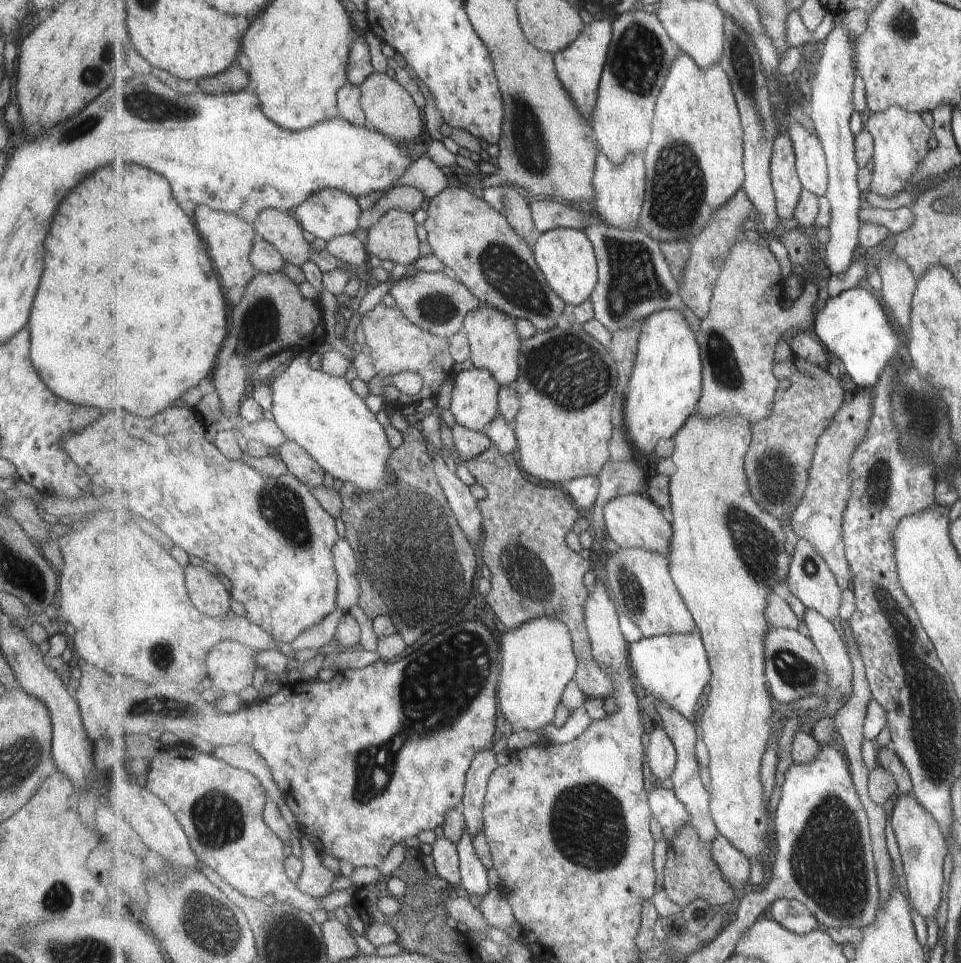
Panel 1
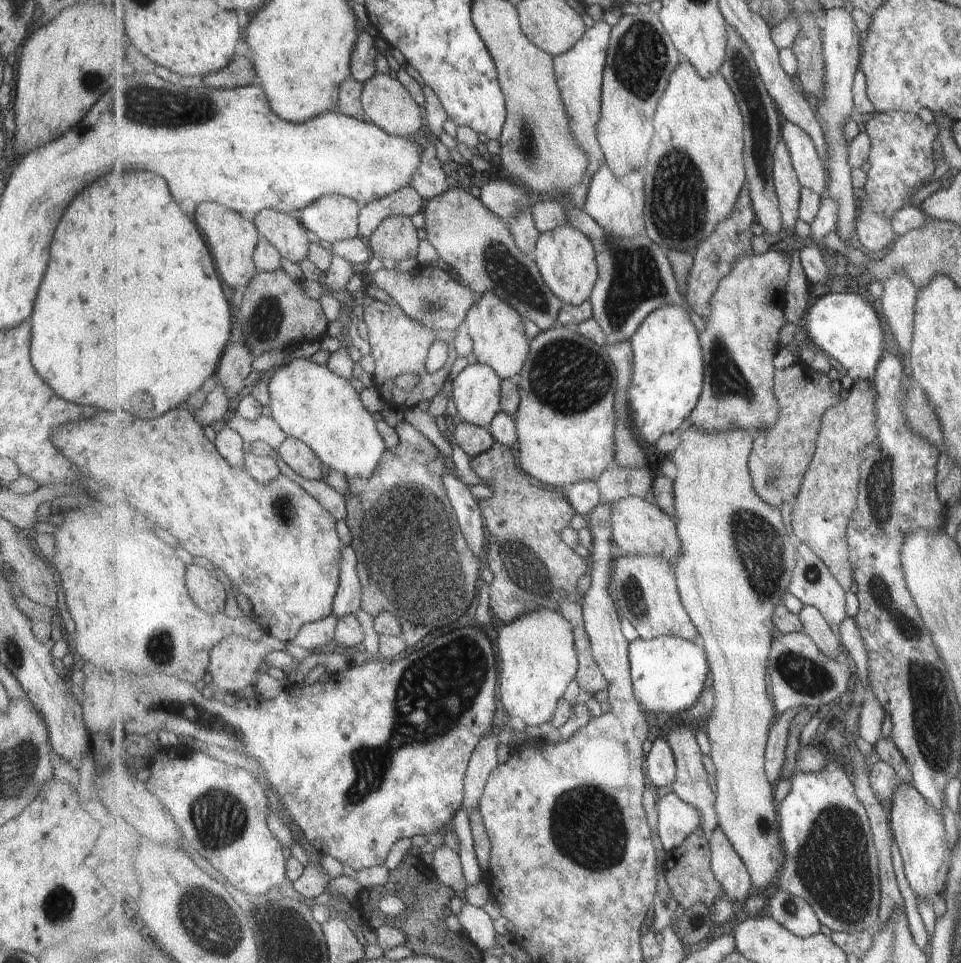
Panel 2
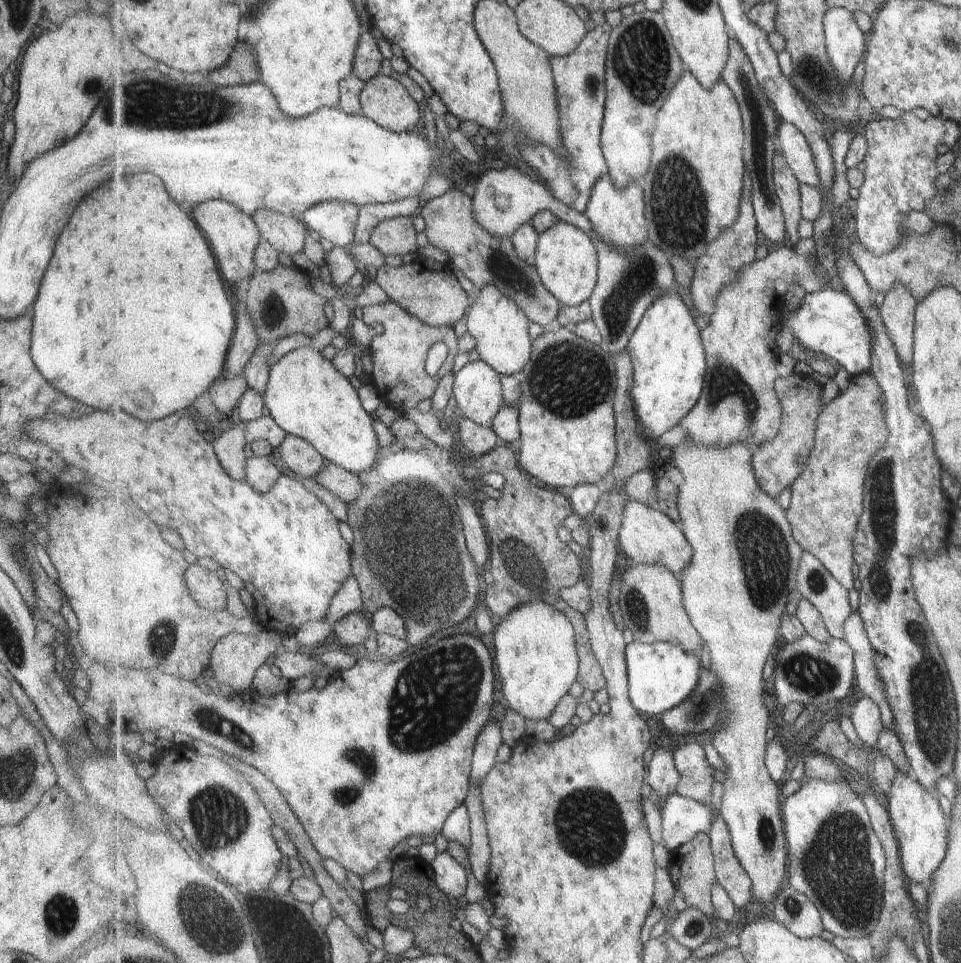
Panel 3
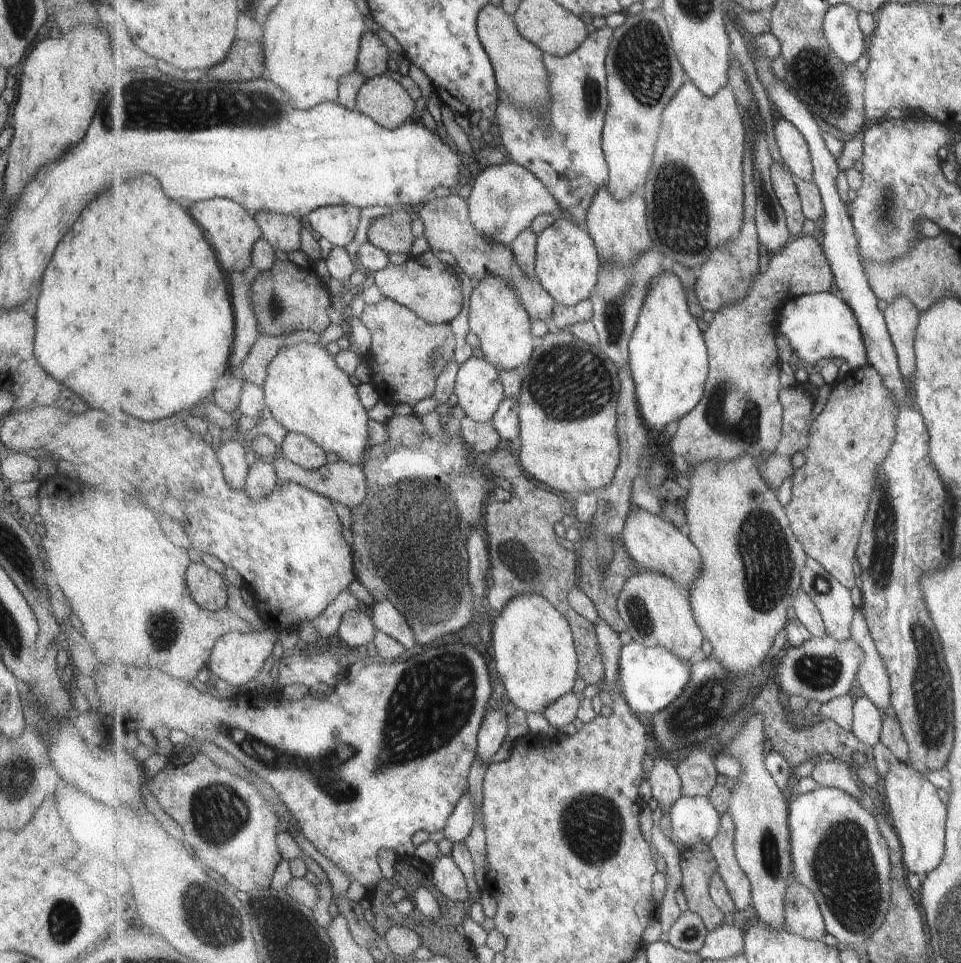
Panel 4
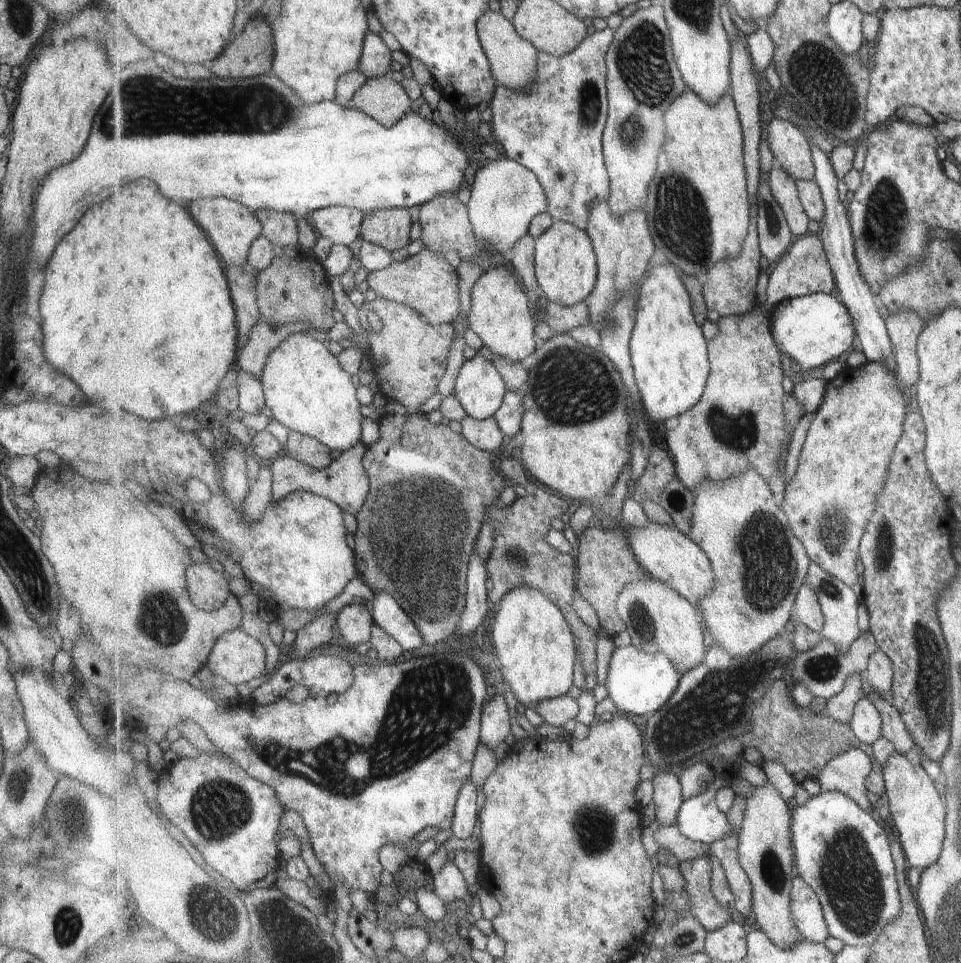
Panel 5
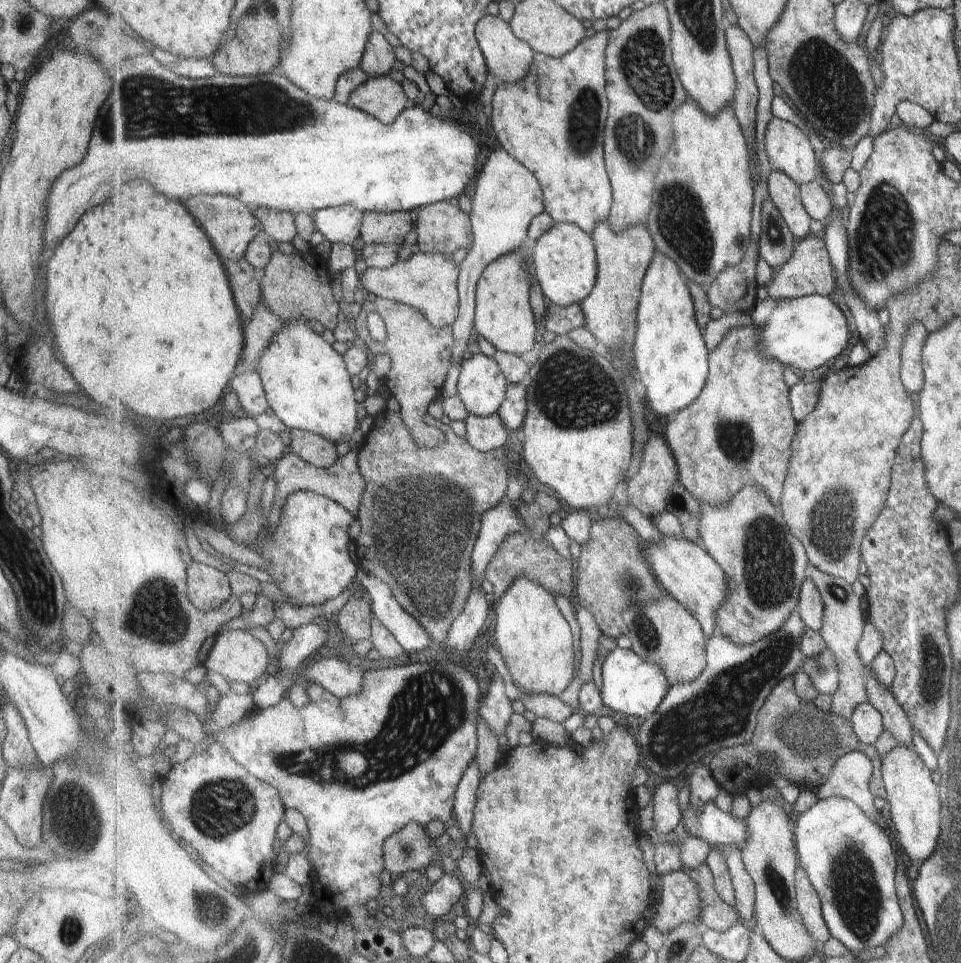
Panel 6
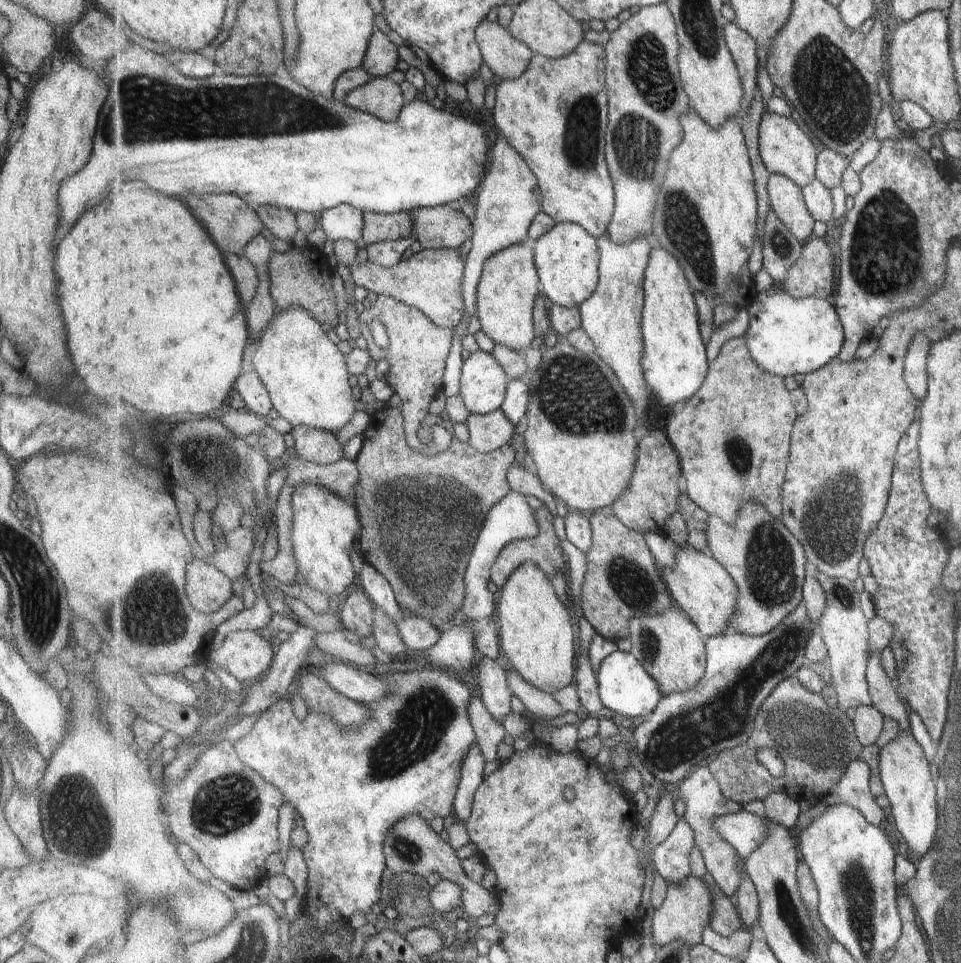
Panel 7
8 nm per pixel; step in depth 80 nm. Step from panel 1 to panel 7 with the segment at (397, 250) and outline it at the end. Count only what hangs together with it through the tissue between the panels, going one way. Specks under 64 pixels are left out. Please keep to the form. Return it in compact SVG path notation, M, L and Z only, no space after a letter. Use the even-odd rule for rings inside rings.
M407 212L364 214L363 245L377 244L383 241L397 241L414 235L413 222Z

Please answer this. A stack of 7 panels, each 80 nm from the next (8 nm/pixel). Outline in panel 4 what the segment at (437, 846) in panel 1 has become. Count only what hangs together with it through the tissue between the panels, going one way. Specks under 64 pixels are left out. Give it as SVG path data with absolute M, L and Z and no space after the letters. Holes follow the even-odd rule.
M440 855L433 866L434 885L448 899L465 902L471 898L466 877L451 855Z

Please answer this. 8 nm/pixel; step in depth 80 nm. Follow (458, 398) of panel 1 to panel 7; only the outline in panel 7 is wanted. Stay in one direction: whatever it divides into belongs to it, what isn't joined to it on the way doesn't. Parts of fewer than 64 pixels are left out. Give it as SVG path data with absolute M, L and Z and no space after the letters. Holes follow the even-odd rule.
M478 351L464 361L460 395L470 413L491 414L502 409L510 380L494 355Z

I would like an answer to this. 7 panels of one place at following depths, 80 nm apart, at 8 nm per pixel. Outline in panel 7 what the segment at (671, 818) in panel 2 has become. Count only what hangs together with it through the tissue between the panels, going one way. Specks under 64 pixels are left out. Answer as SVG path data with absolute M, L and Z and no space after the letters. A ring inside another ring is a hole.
M747 811L727 813L718 816L714 827L727 839L745 862L765 840L768 828L766 817L757 816Z

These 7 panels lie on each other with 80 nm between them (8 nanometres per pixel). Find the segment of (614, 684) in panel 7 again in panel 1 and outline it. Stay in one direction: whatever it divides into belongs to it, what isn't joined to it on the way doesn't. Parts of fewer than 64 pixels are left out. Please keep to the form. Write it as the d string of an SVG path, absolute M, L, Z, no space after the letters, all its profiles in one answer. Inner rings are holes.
M699 630L691 634L669 634L644 637L639 642L630 643L630 663L633 678L653 700L667 702L679 710L687 720L695 722L695 706L703 702L703 688L710 685L712 669Z

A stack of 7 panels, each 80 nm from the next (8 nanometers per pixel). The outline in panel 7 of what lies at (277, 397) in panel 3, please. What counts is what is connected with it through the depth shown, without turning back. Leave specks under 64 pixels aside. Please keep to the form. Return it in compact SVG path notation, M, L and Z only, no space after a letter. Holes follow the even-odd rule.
M291 308L285 312L277 311L273 324L269 324L267 330L261 332L259 342L255 344L257 349L254 355L254 371L259 374L259 378L270 393L270 398L274 404L274 409L279 416L285 418L294 428L299 426L309 426L315 430L327 430L336 434L351 422L355 414L355 401L357 398L357 388L351 388L349 384L350 370L347 366L347 357L341 354L329 338L326 330L305 308Z

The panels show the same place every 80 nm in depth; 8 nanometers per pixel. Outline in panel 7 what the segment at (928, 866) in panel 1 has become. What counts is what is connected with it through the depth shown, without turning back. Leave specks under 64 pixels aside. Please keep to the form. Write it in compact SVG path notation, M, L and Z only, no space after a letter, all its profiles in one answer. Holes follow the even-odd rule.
M901 732L891 744L887 744L885 748L880 750L880 773L892 809L895 829L900 832L905 840L911 855L915 858L915 854L919 854L921 860L921 854L926 855L928 851L931 851L931 846L934 846L937 827L937 803L935 800L935 786L932 782L929 766L927 766L926 756L923 756L921 747L909 732Z

